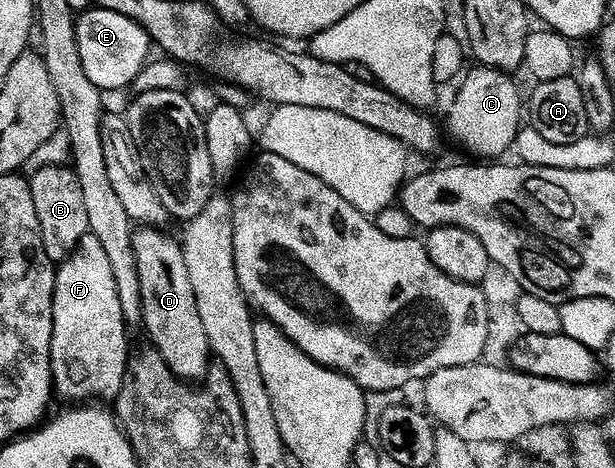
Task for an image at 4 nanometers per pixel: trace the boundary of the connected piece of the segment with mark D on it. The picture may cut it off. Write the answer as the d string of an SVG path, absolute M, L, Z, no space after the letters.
M140 226L132 233L134 262L138 262L138 283L142 289L142 328L148 331L151 345L166 362L173 376L185 382L203 381L210 361L210 349L206 338L206 329L202 326L202 317L198 314L198 302L194 298L194 286L190 286L190 270L186 270L186 258L179 239L167 236L164 230L156 226Z

